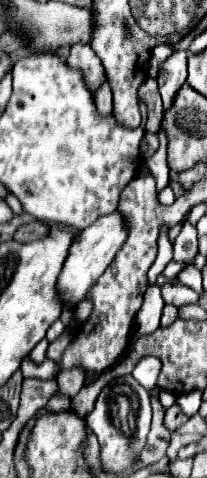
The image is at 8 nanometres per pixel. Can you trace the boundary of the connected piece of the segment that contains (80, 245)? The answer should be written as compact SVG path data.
M118 211L96 219L90 227L86 227L84 231L78 233L78 239L70 247L70 255L66 259L66 265L60 273L60 283L58 283L60 291L64 295L62 297L64 303L78 303L84 299L88 289L98 281L98 277L114 261L114 257L120 251L120 247L124 245L126 237L128 237L128 223Z

